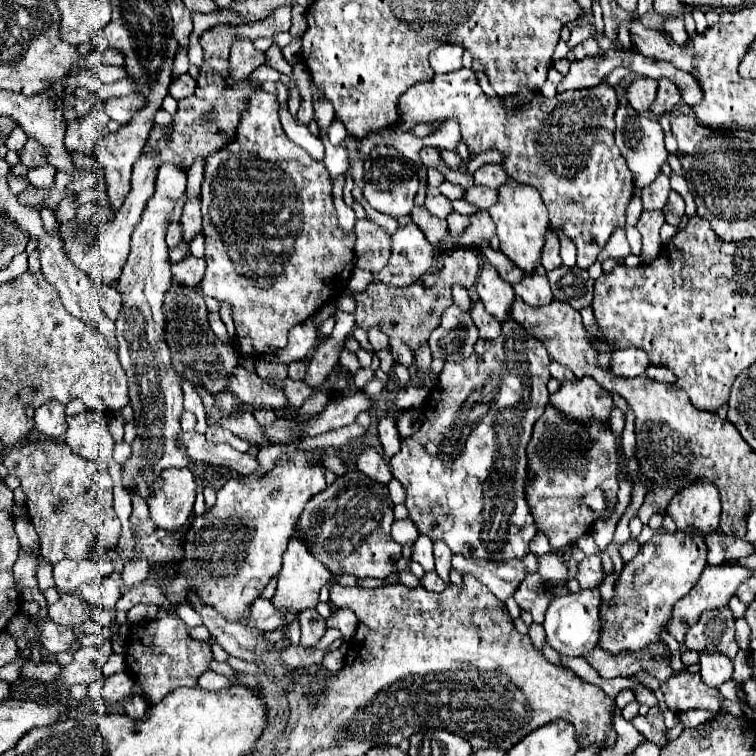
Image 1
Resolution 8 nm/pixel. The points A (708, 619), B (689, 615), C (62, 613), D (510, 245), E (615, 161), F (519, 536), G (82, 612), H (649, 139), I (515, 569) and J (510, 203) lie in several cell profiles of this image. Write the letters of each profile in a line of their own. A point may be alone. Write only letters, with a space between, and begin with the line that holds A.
A
B
C G
D J
E
F
H
I

